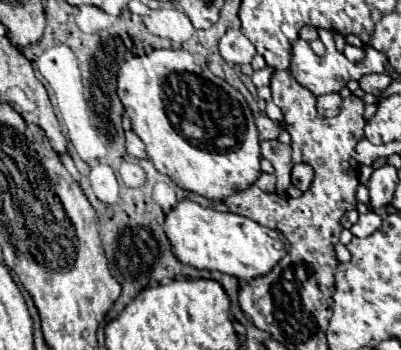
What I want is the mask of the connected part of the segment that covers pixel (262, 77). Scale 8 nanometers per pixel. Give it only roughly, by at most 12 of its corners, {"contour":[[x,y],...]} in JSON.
{"contour":[[267,68],[255,72],[253,84],[269,86],[275,70]]}

